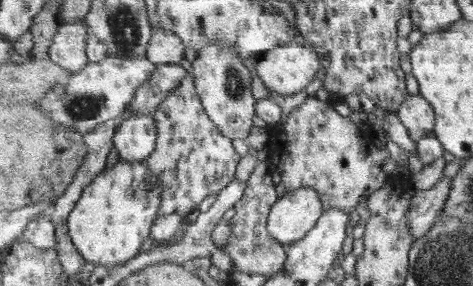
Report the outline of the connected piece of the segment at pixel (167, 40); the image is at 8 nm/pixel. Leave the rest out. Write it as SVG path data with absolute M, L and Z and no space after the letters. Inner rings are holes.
M163 28L153 29L153 38L149 44L147 57L156 66L161 64L181 64L185 58L185 44L173 31Z

